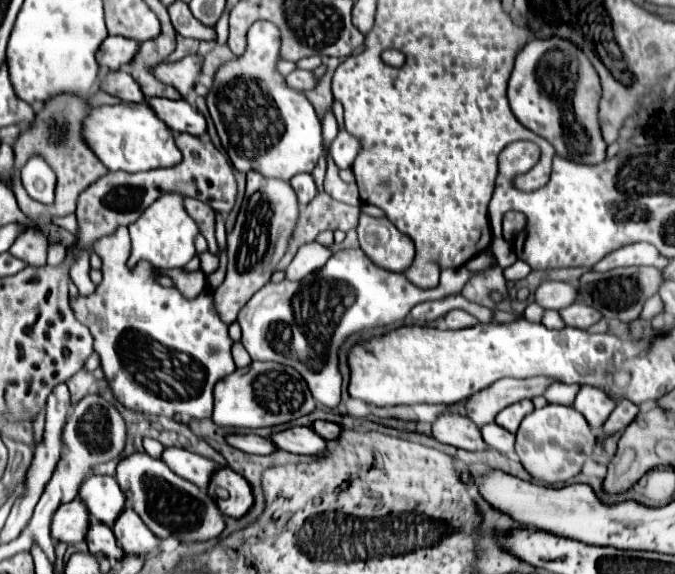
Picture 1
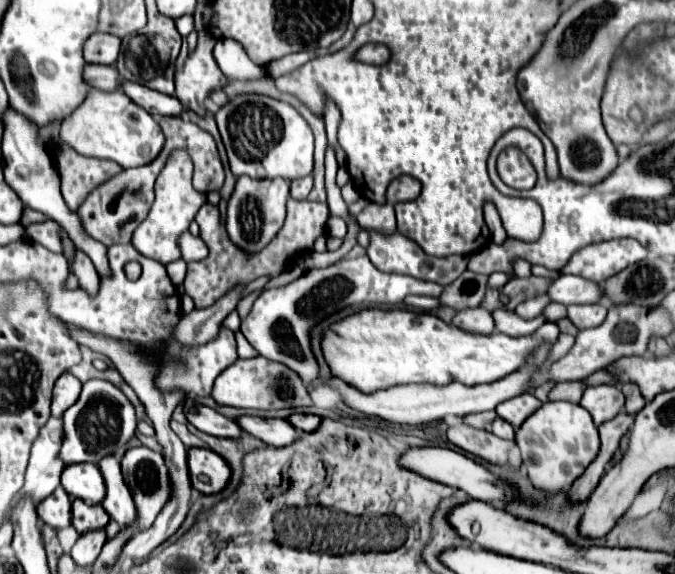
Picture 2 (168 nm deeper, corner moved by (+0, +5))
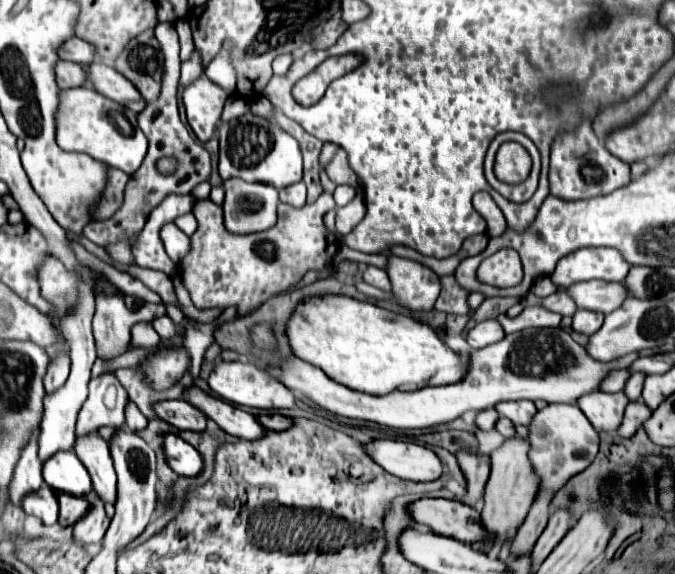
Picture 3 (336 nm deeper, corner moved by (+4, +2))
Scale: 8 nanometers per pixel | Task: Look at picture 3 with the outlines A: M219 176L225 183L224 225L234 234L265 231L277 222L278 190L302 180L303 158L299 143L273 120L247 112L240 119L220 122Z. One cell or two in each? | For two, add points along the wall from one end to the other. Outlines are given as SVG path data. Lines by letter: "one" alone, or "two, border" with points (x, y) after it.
A: two, border (224, 180), (238, 177), (251, 182), (270, 184), (277, 190)

